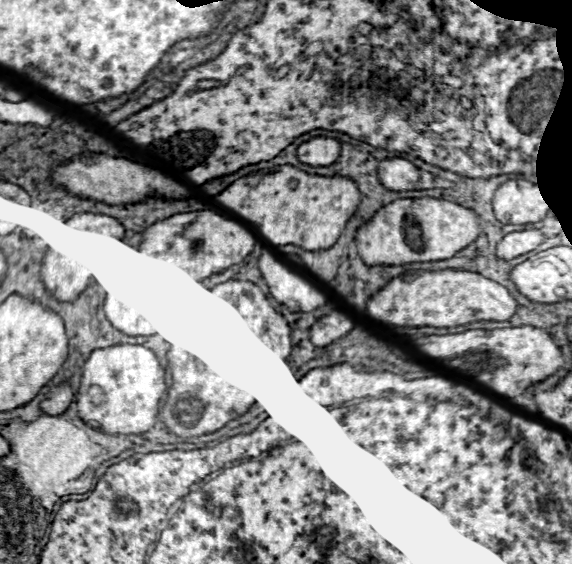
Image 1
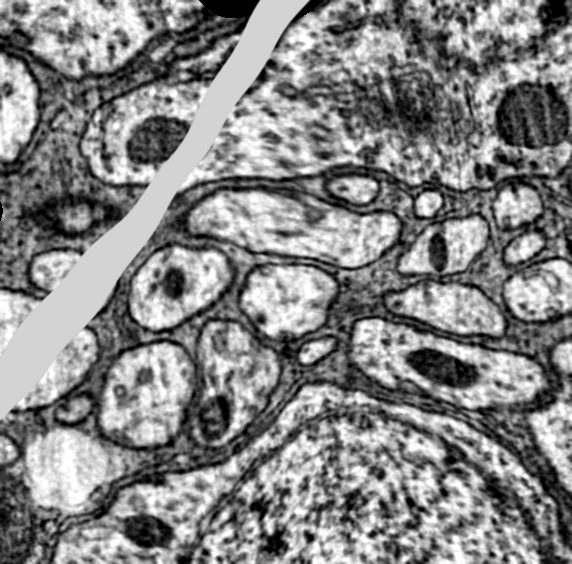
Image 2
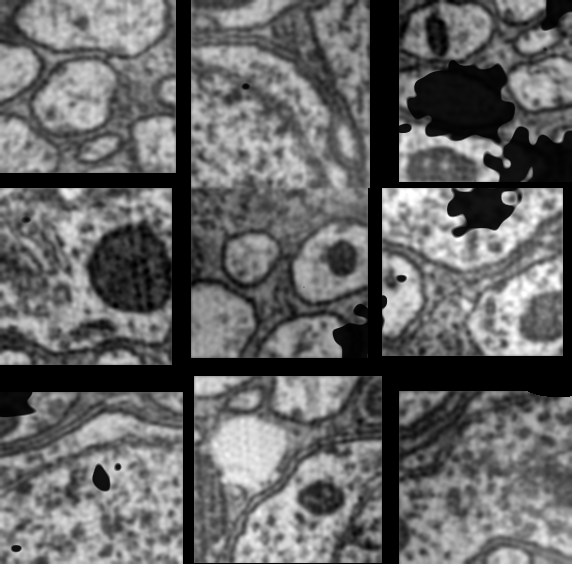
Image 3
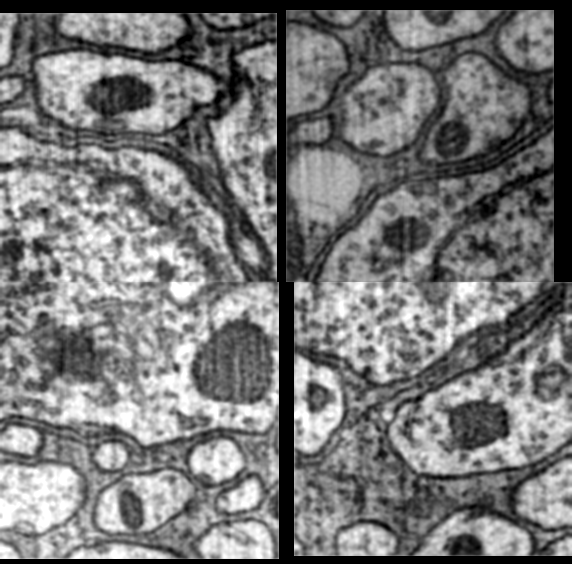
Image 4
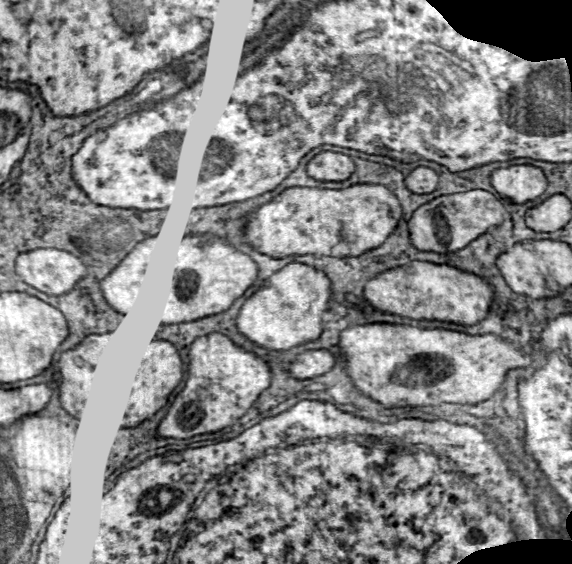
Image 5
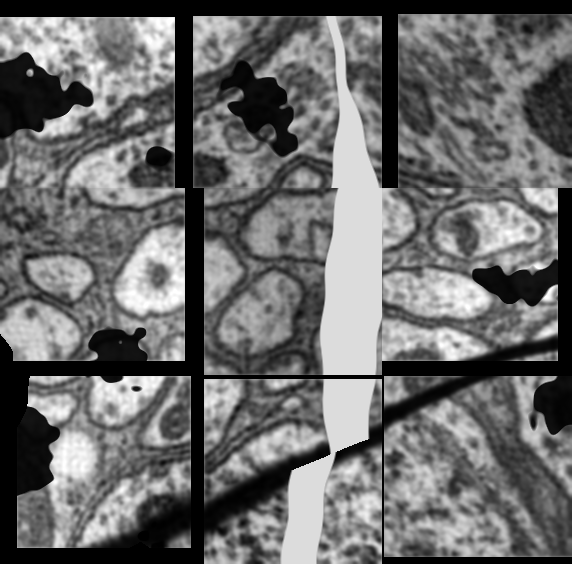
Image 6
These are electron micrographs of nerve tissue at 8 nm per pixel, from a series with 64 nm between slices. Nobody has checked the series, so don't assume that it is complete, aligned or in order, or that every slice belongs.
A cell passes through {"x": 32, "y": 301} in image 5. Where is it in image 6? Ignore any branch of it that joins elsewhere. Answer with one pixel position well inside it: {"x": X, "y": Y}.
{"x": 30, "y": 348}

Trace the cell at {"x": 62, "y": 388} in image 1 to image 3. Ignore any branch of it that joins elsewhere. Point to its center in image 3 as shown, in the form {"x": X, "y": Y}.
{"x": 248, "y": 400}

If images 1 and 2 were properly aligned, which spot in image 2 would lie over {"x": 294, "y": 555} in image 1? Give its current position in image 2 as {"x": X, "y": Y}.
{"x": 315, "y": 531}

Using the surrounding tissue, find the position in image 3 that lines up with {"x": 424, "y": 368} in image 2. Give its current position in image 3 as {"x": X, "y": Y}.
{"x": 438, "y": 172}

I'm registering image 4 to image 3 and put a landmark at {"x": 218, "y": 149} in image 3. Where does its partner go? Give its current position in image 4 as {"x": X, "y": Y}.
{"x": 121, "y": 256}

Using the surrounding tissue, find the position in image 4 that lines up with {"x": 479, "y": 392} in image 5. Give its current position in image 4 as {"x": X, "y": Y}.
{"x": 161, "y": 120}

